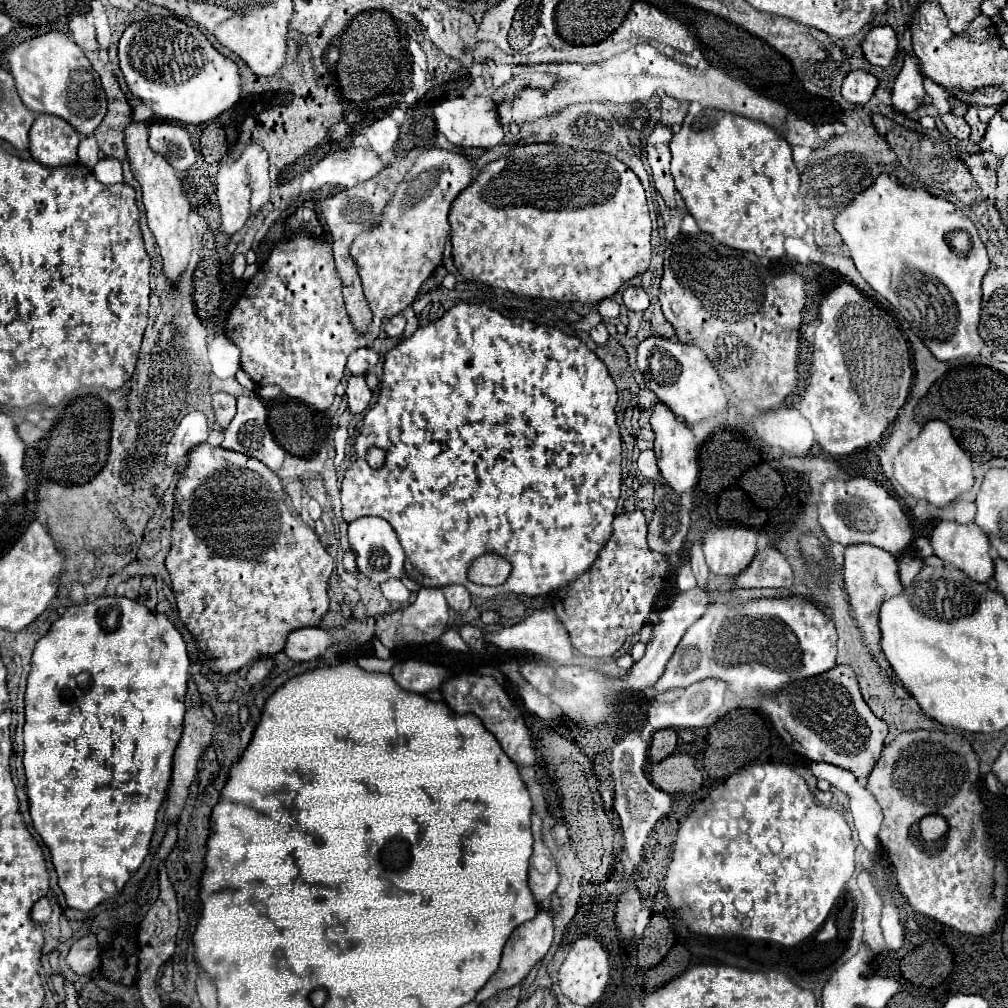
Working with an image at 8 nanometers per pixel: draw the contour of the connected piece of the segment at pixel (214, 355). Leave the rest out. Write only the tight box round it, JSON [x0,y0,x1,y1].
[208,336,240,378]

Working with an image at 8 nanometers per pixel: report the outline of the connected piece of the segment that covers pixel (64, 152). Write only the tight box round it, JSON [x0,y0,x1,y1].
[30,114,78,166]

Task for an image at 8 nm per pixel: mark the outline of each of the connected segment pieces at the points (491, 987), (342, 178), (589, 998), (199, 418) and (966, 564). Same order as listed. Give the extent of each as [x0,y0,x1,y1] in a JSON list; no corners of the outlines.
[[474,910,554,1004],[310,148,386,188],[558,938,610,1006],[166,410,210,466],[930,520,994,582]]

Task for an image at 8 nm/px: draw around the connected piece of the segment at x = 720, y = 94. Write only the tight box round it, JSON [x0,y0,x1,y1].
[498,44,786,130]

